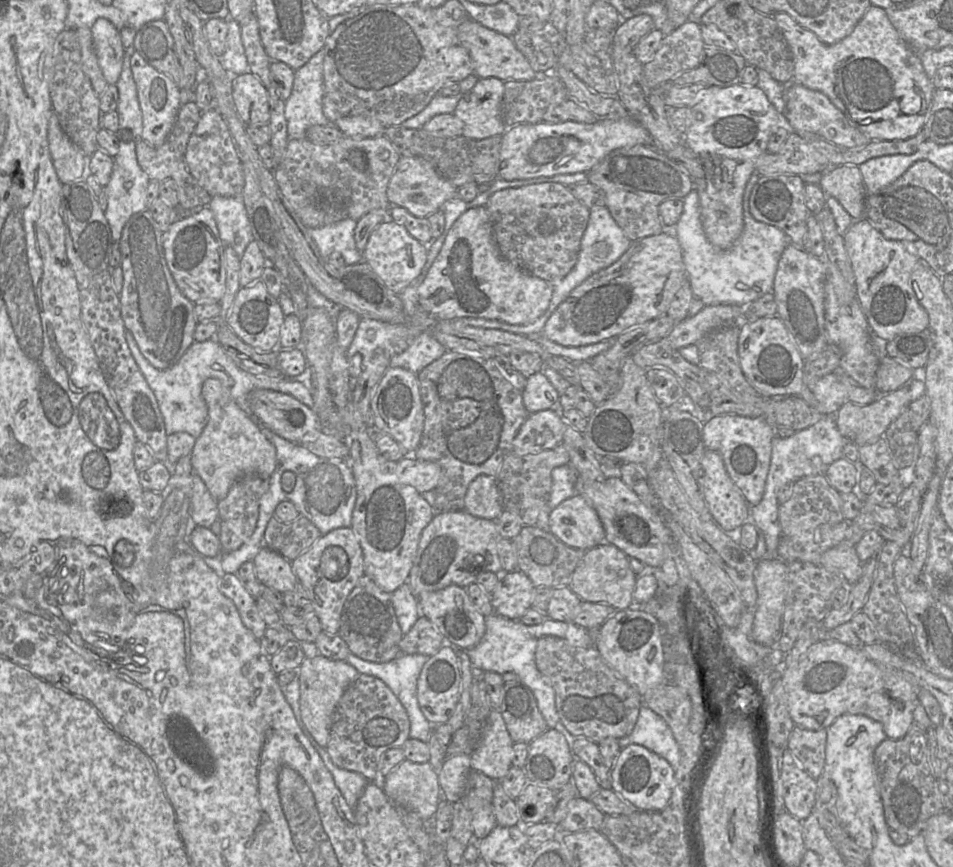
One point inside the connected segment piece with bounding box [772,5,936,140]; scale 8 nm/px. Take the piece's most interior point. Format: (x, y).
(873, 76)

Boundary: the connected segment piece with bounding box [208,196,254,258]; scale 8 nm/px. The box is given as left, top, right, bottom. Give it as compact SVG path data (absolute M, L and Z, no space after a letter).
M213 196L208 204L208 208L214 215L221 239L225 244L230 245L240 258L248 244L254 241L242 198Z

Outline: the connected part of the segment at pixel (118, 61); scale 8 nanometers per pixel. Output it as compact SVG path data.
M99 18L90 28L99 67L109 85L118 81L125 48L119 30L107 19Z

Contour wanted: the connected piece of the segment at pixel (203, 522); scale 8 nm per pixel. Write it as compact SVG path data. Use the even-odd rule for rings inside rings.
M194 475L191 493L191 519L200 527L209 528L219 520L217 500L211 495L203 480Z

